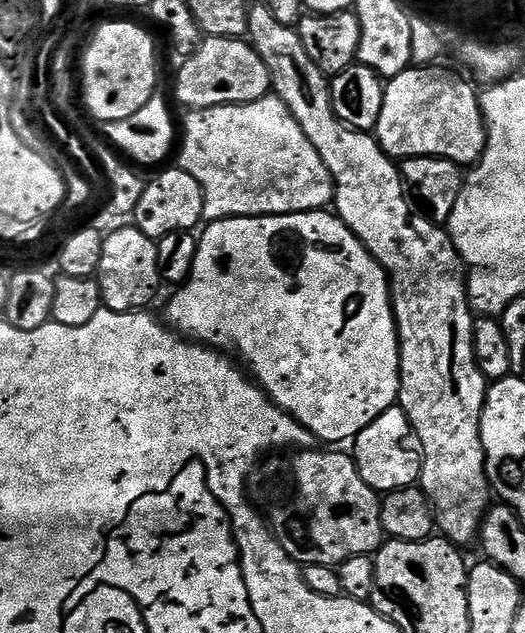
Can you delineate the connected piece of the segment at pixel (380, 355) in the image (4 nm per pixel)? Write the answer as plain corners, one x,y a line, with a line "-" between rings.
329,210
319,212
292,212
291,214
283,214
282,216
232,216
226,220
215,220
206,223
204,228
205,233
200,233
197,242
195,266
191,270
188,280
174,291
177,293
170,298
169,305
165,308
166,317
164,316
164,319
167,321
168,327
172,328
174,332
180,334
182,337
188,338
198,344
203,344
218,350
228,350
230,353
237,352
238,357
236,356
236,359
244,365
248,375
256,381
259,387
262,388
287,415
294,416
299,423
306,428
314,441
322,440
322,442
325,443
322,445
325,446
341,446
344,445
341,444
344,440
346,440
346,442
356,440
359,433
363,430
367,430
367,426
371,426
371,422
375,422
375,418
379,418
379,414
383,414
388,408
394,407
394,405
398,403
401,395
401,340
397,337
397,319
393,317
393,294
389,274
386,272
385,267
363,246
363,242
359,242
359,238
355,238
353,231
342,222
340,216

